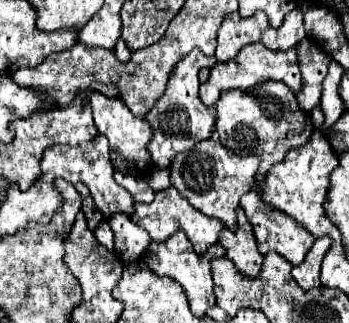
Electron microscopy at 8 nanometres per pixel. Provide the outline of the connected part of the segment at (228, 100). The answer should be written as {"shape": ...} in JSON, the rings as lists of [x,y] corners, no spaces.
{"shape":[[[265,82],[263,86],[255,86],[255,90],[227,90],[221,94],[215,104],[217,110],[217,134],[225,148],[237,150],[235,154],[261,156],[261,168],[255,174],[255,184],[261,186],[267,178],[267,172],[273,164],[281,162],[291,148],[299,148],[309,142],[315,132],[311,116],[299,110],[295,94],[283,86],[283,82]]]}

